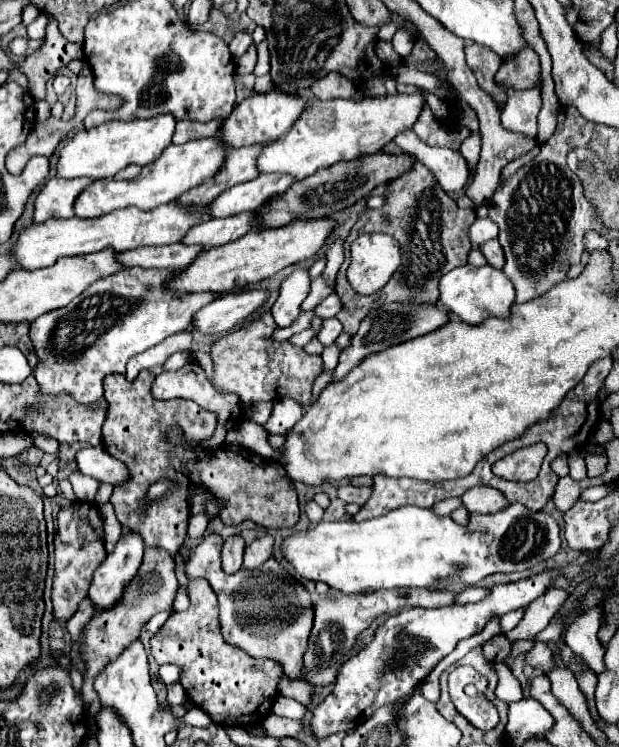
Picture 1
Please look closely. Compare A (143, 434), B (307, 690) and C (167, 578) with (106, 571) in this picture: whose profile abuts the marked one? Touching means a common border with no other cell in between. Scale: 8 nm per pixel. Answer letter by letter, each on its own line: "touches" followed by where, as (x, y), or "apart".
A: touches (140, 536)
B: apart
C: touches (128, 585)

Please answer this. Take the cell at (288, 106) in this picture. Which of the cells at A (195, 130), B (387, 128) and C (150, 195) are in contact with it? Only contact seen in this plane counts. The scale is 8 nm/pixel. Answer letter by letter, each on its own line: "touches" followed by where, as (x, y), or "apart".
A: touches (219, 127)
B: touches (287, 130)
C: touches (222, 143)

